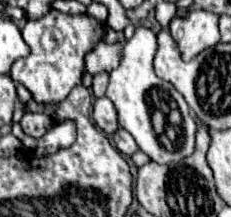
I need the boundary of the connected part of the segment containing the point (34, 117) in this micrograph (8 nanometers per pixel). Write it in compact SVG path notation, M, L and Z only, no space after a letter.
M26 111L20 119L20 125L22 125L22 131L34 139L40 139L52 125L54 125L54 119L46 113L32 113L32 111Z

